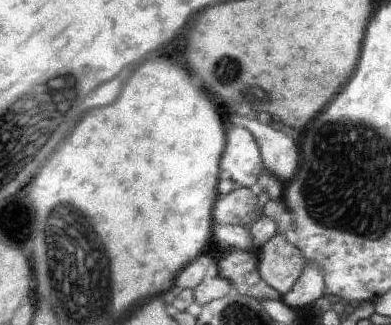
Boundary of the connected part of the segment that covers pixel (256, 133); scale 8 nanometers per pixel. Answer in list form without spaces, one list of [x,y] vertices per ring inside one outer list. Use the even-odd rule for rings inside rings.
[[[232,115],[232,121],[228,125],[237,128],[248,129],[256,140],[265,171],[280,179],[290,180],[290,177],[298,171],[298,147],[296,143],[284,135],[282,131],[276,131],[268,125],[262,125],[256,119],[246,119],[240,115]]]

